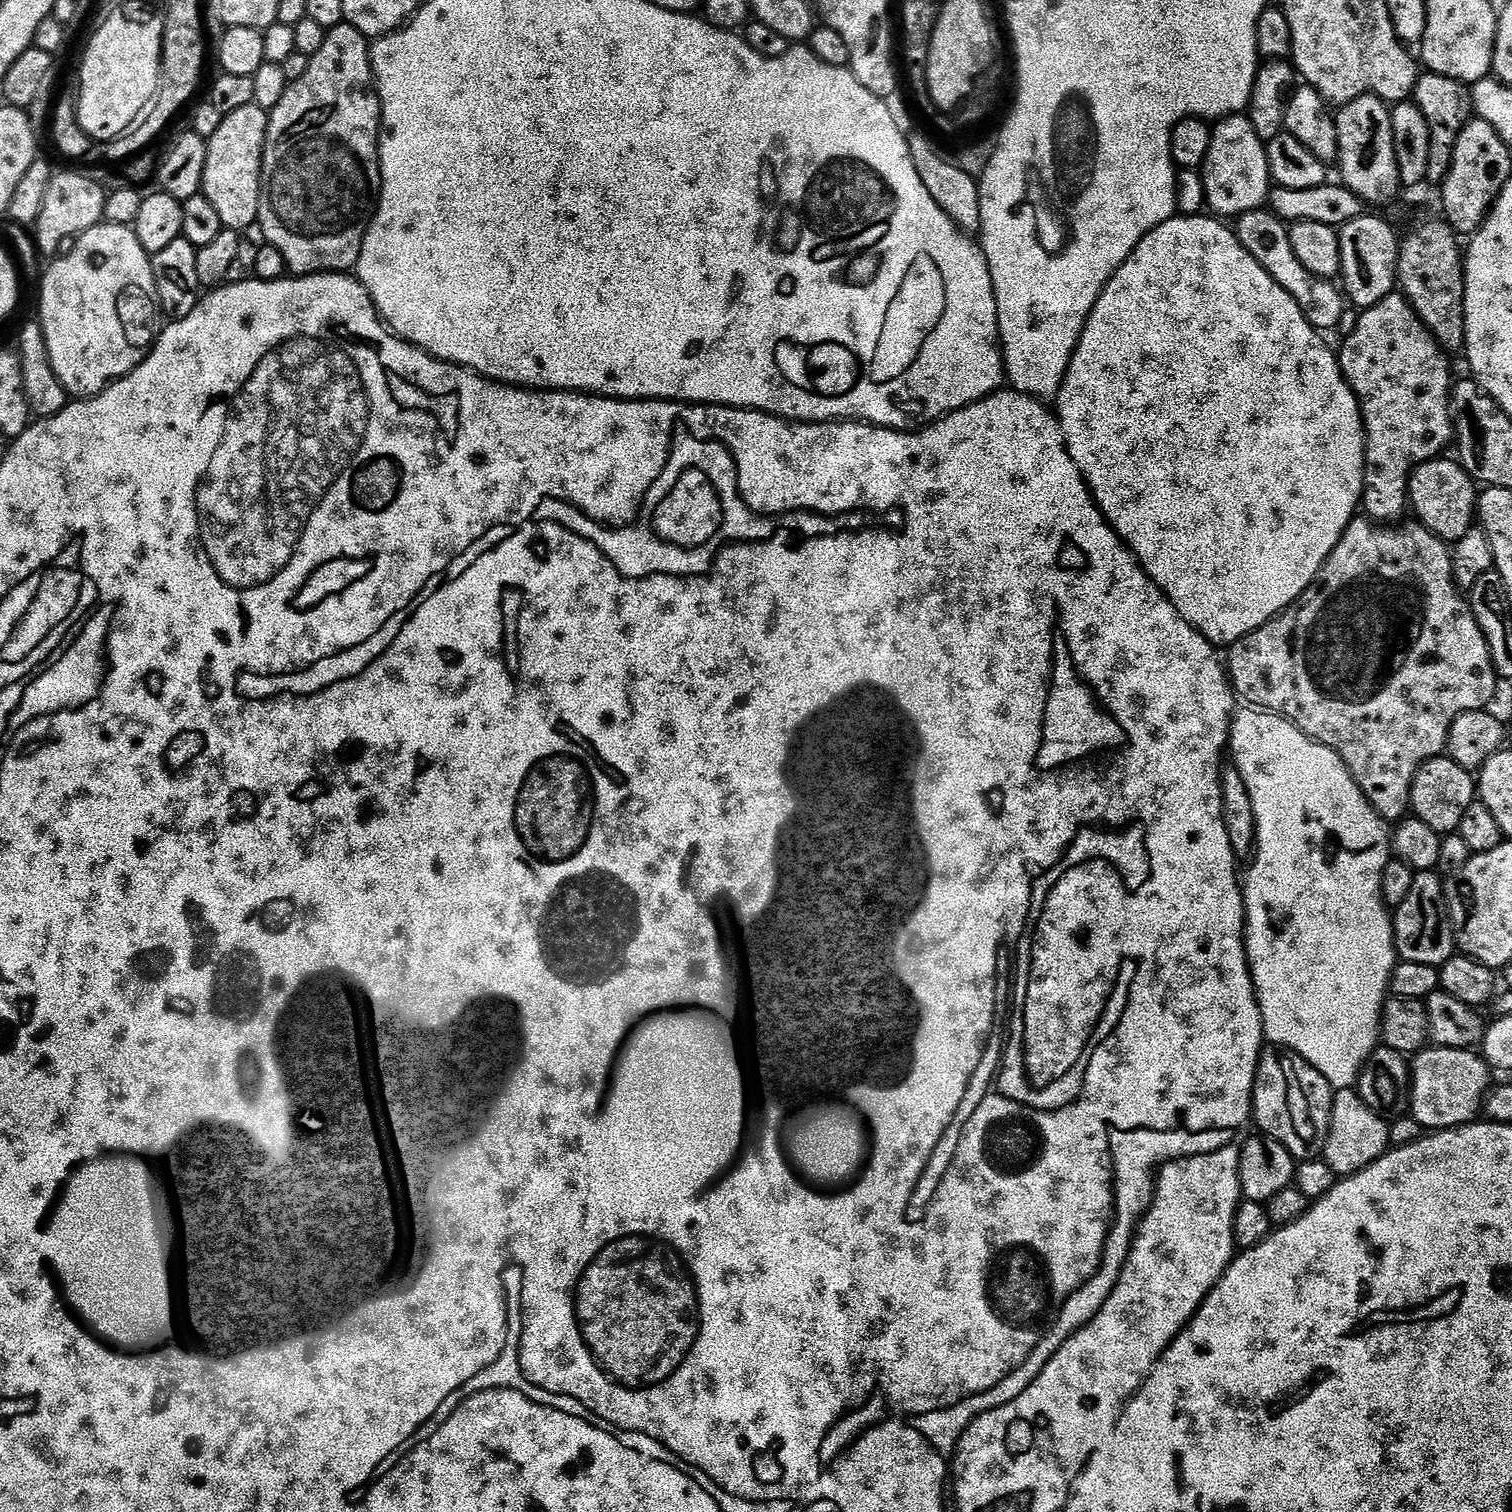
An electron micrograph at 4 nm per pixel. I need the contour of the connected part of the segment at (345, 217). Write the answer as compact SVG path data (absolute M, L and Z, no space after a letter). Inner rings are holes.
M347 22L327 29L324 45L318 54L310 57L306 74L298 82L288 85L282 102L271 109L268 117L268 137L264 143L264 179L262 192L266 197L266 206L260 209L259 227L264 227L264 240L284 253L284 260L296 276L315 276L317 274L348 274L355 269L362 254L364 235L372 225L376 214L376 205L380 202L380 134L382 117L380 114L380 96L376 92L372 75L372 54L369 37L364 36L353 24Z

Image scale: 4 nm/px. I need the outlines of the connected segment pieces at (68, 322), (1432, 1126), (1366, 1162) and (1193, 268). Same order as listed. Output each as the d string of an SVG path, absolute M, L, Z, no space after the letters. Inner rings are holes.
M97 226L86 230L75 241L76 249L73 252L65 251L59 258L53 259L48 268L48 273L44 276L44 285L40 288L40 324L39 327L44 333L44 341L48 347L48 353L54 366L54 374L62 382L62 386L68 391L69 397L87 398L98 396L110 384L115 384L123 376L128 376L138 367L151 349L154 340L154 332L144 325L144 315L147 312L157 311L158 301L156 299L156 283L152 273L149 253L144 251L141 244L136 242L136 233L128 226Z
M1430 1046L1415 1057L1412 1068L1412 1091L1410 1093L1410 1116L1413 1116L1424 1130L1447 1130L1449 1128L1463 1128L1465 1124L1471 1124L1477 1119L1479 1112L1486 1108L1488 1090L1487 1063L1475 1051L1463 1048L1441 1048Z
M1341 1088L1335 1096L1330 1108L1330 1123L1326 1137L1328 1145L1325 1146L1322 1156L1326 1163L1336 1171L1337 1177L1347 1178L1370 1167L1389 1151L1388 1128L1384 1125L1385 1117L1375 1112L1360 1097L1359 1091Z
M1208 214L1198 216L1177 215L1175 218L1166 221L1165 224L1157 226L1154 231L1147 232L1141 238L1136 249L1128 257L1128 261L1112 275L1111 282L1106 285L1104 292L1098 298L1098 302L1093 306L1091 314L1088 315L1084 332L1080 335L1078 343L1076 343L1076 352L1072 356L1072 361L1068 363L1068 373L1064 375L1064 385L1060 387L1060 391L1054 397L1054 411L1059 419L1060 428L1064 432L1064 441L1068 447L1070 458L1076 463L1081 474L1084 475L1084 481L1087 482L1088 487L1092 489L1092 499L1100 507L1101 514L1107 518L1108 523L1120 535L1121 540L1132 549L1132 553L1140 561L1140 567L1163 590L1165 596L1168 597L1168 601L1180 611L1181 618L1187 624L1197 628L1213 646L1237 644L1243 636L1248 636L1263 624L1269 624L1275 616L1280 615L1285 608L1291 608L1300 599L1302 593L1312 585L1316 575L1319 574L1324 563L1327 562L1328 555L1335 550L1337 542L1343 538L1345 530L1352 523L1358 509L1361 507L1362 497L1366 491L1364 483L1364 466L1366 463L1364 418L1360 411L1360 401L1357 400L1354 393L1352 393L1351 386L1344 379L1344 372L1340 369L1337 353L1335 351L1331 352L1324 345L1324 340L1320 337L1323 335L1313 328L1312 324L1305 318L1298 302L1294 302L1291 294L1282 286L1278 286L1278 282L1274 282L1271 274L1242 246L1242 242L1236 237L1235 231L1229 225L1227 228L1224 224L1227 223L1221 222ZM1276 376L1280 376L1280 396L1276 396L1276 392L1272 392L1272 388L1276 388Z

